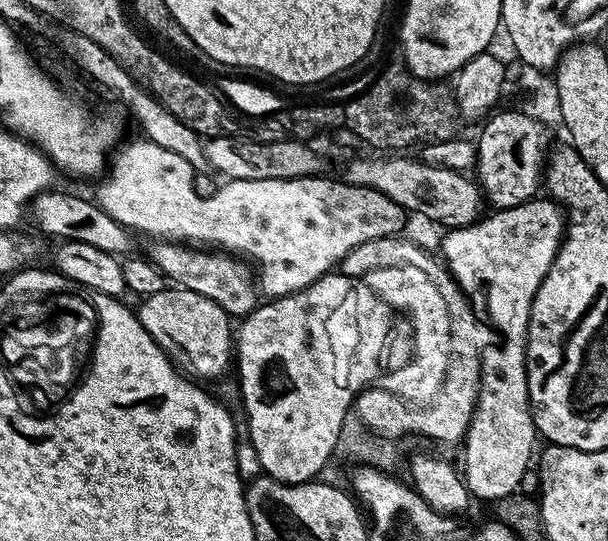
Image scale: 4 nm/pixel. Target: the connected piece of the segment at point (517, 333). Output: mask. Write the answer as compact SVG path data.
M544 196L534 197L514 208L493 209L491 213L489 218L481 216L469 226L449 229L445 233L448 235L440 242L439 253L453 280L464 291L480 322L487 325L498 339L495 348L484 349L480 354L480 385L475 410L469 420L467 434L462 439L462 477L468 486L469 495L473 499L497 500L520 490L520 481L530 470L528 461L531 458L533 461L534 451L537 449L538 431L528 400L528 317L534 296L546 272L550 272L550 264L555 260L556 251L560 248L566 229L566 218L561 207Z

